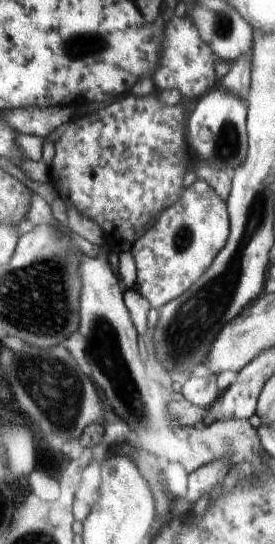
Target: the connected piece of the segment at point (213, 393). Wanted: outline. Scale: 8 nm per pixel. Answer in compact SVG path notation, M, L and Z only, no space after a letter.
M197 372L185 377L181 382L180 395L200 409L208 409L217 404L222 395L222 391L216 386L216 375L212 373Z

